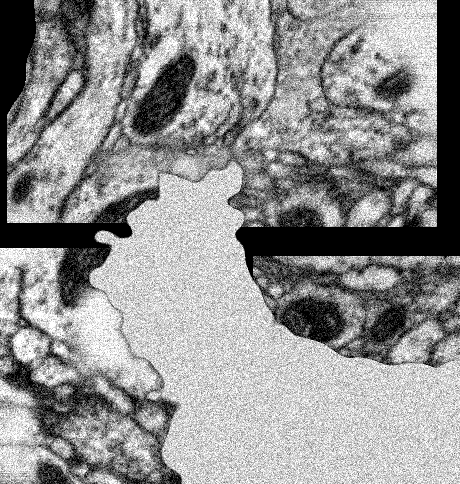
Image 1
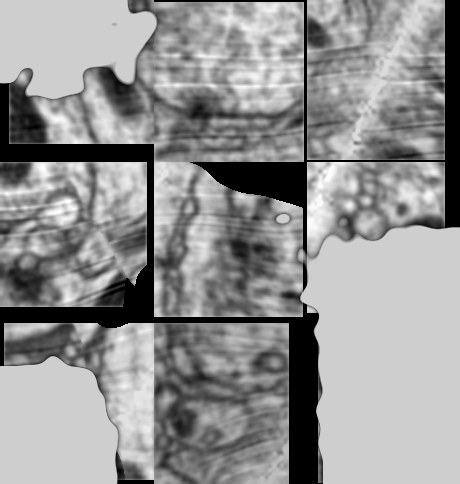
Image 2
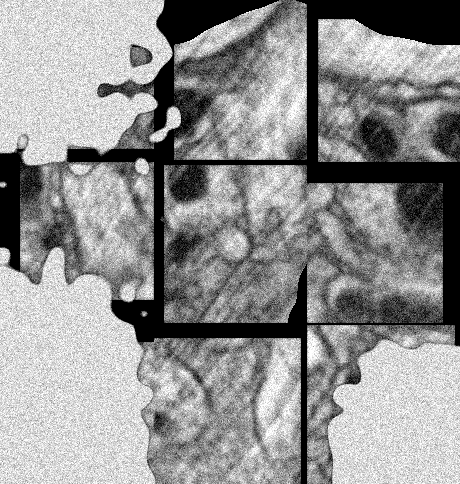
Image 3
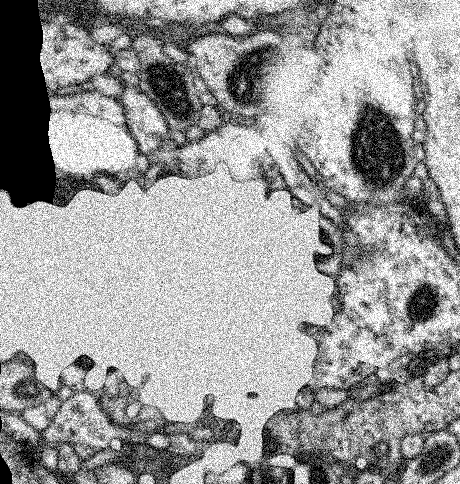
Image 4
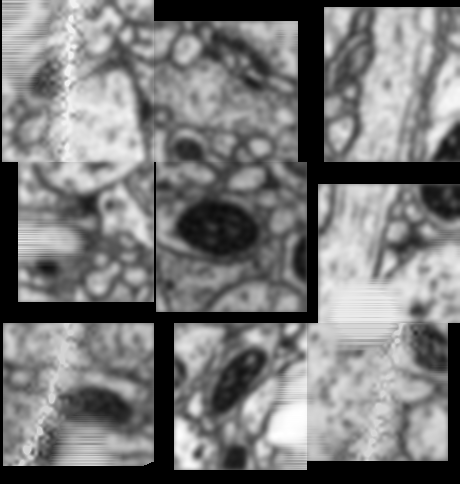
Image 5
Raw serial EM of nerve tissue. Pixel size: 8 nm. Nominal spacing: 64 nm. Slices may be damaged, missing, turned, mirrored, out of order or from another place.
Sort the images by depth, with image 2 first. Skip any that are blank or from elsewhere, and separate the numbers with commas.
2, 1, 3, 4, 5

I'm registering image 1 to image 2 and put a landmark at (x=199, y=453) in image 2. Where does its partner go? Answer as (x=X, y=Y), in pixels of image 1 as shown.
(x=331, y=14)

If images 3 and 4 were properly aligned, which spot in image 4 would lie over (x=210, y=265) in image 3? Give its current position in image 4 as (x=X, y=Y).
(x=455, y=377)

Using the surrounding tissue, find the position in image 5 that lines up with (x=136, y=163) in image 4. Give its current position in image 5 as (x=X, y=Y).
(x=266, y=438)

